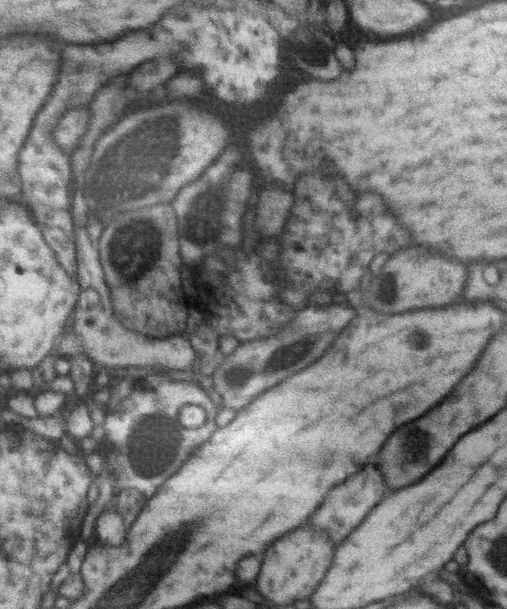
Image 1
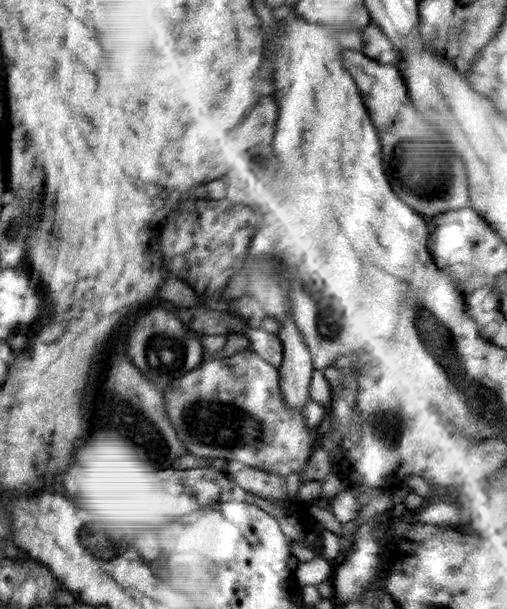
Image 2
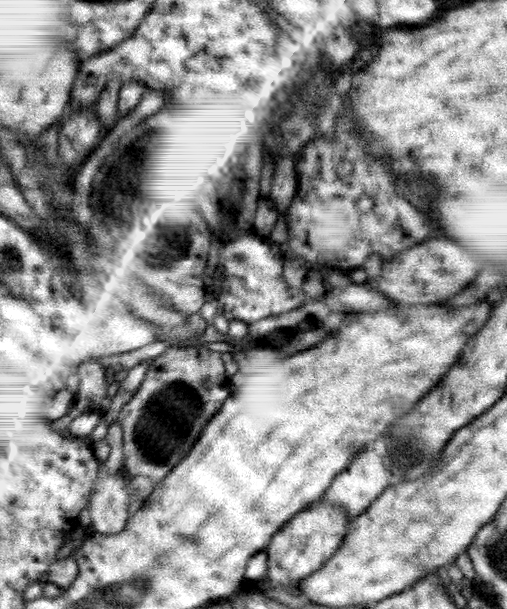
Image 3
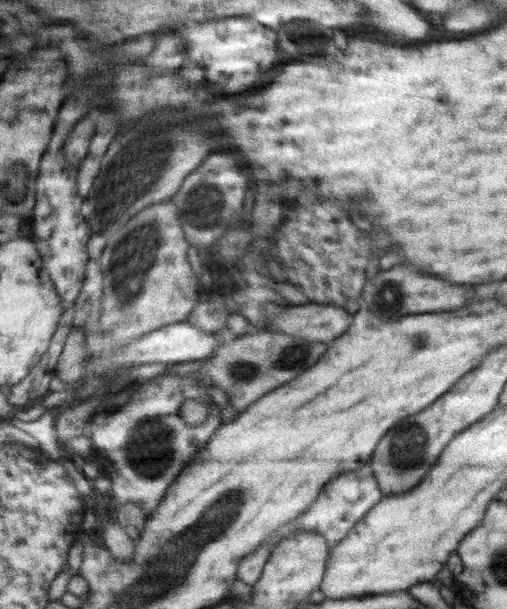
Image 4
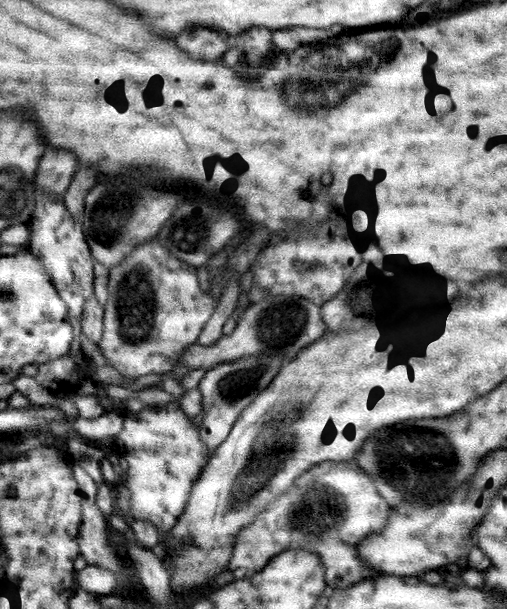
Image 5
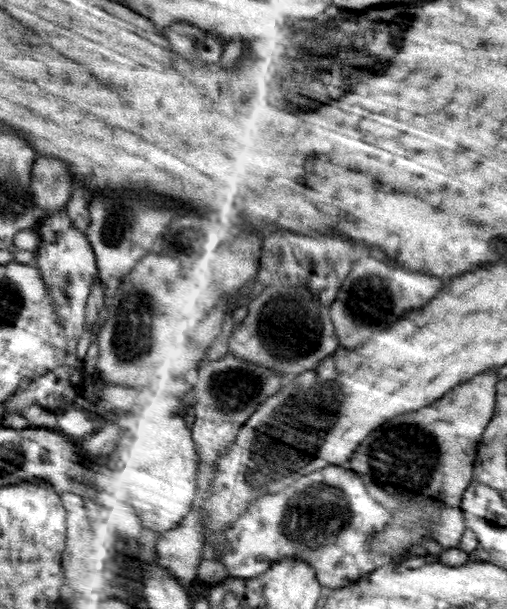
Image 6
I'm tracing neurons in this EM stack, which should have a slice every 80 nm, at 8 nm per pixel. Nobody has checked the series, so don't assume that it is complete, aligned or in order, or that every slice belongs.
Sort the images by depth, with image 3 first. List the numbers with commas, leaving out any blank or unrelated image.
3, 1, 4, 2, 5, 6

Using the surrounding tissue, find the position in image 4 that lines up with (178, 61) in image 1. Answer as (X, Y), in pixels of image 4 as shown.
(171, 61)

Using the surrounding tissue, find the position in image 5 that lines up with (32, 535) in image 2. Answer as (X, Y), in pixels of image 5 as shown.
(4, 120)

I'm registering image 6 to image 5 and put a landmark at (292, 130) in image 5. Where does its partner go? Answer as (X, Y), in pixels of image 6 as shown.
(283, 119)

